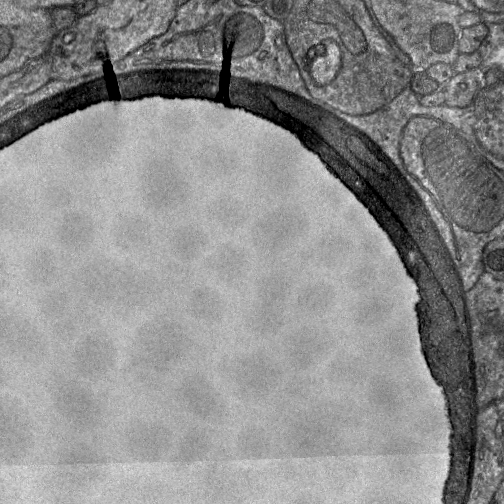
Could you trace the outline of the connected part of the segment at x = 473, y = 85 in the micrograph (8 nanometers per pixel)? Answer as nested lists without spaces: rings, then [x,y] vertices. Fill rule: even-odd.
[[[479,68],[454,73],[442,86],[444,103],[449,107],[465,107],[472,104],[477,92],[484,87],[484,77]]]

